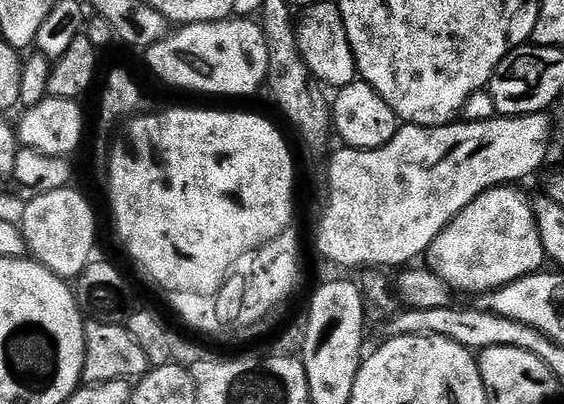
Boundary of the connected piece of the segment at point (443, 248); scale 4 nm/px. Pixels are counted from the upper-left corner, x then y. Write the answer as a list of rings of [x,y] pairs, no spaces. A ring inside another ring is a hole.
[[[513,186],[493,187],[472,202],[432,241],[424,259],[431,271],[460,291],[485,293],[524,275],[533,275],[547,262],[531,200]]]

